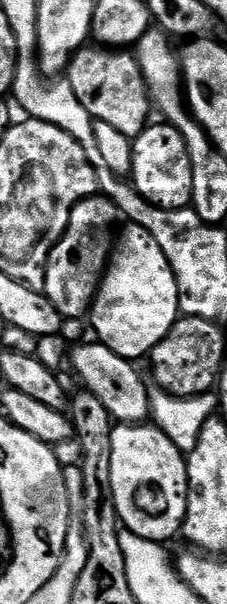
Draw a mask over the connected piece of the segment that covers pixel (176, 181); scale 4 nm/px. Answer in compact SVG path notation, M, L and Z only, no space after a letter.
M147 125L146 130L133 139L132 185L153 206L161 209L184 209L192 202L192 160L184 136L176 127Z

